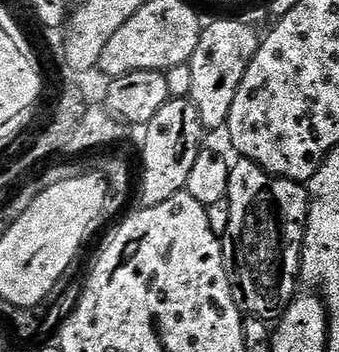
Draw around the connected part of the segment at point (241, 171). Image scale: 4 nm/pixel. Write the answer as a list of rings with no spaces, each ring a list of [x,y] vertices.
[[[252,159],[230,164],[227,199],[229,274],[239,310],[264,321],[274,320],[295,300],[303,266],[303,238],[307,232],[309,191],[292,179],[270,175]]]

